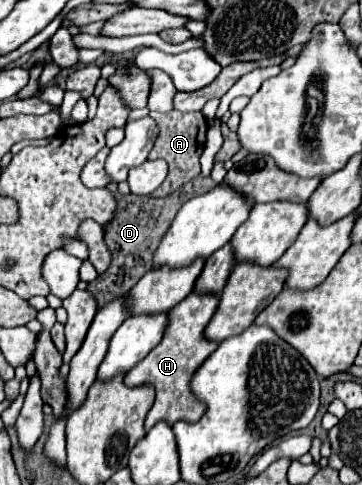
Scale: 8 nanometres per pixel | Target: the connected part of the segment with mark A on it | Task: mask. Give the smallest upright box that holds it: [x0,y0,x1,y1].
[148,111,208,197]

